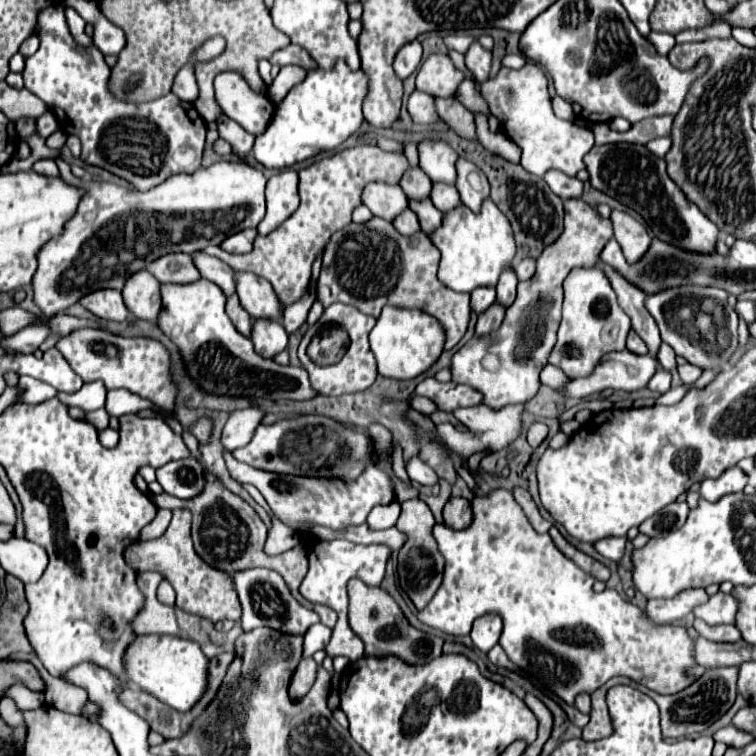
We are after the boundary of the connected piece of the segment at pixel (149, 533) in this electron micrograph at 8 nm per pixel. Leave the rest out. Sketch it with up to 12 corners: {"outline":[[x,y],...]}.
{"outline":[[158,509],[155,519],[140,533],[140,540],[152,540],[166,531],[172,511]]}

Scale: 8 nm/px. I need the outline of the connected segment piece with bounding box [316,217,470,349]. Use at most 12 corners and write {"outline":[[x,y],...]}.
{"outline":[[372,217],[336,231],[316,299],[376,319],[420,309],[452,349],[470,297],[436,279],[440,251]]}

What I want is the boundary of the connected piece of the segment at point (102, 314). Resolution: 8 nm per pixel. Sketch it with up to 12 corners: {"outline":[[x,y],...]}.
{"outline":[[92,291],[80,303],[98,319],[124,321],[120,291]]}

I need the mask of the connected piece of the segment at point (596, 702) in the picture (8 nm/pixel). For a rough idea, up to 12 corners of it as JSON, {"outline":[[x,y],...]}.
{"outline":[[614,677],[592,693],[590,723],[582,739],[608,737],[612,729],[606,691],[614,685],[632,685],[628,677]]}

